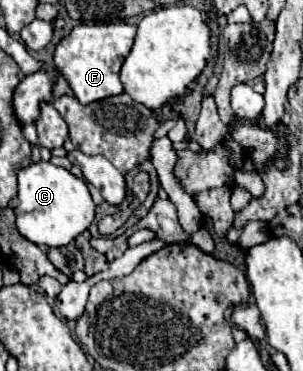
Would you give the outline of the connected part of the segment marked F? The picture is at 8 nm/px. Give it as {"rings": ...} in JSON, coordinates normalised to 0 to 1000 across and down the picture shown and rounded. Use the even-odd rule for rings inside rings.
{"rings":[[[333,62],[333,67],[261,67],[248,73],[228,100],[188,116],[182,127],[182,175],[195,197],[228,218],[248,261],[261,278],[294,283],[307,272],[393,256],[406,245],[393,191],[439,127],[452,73],[426,62]]]}

